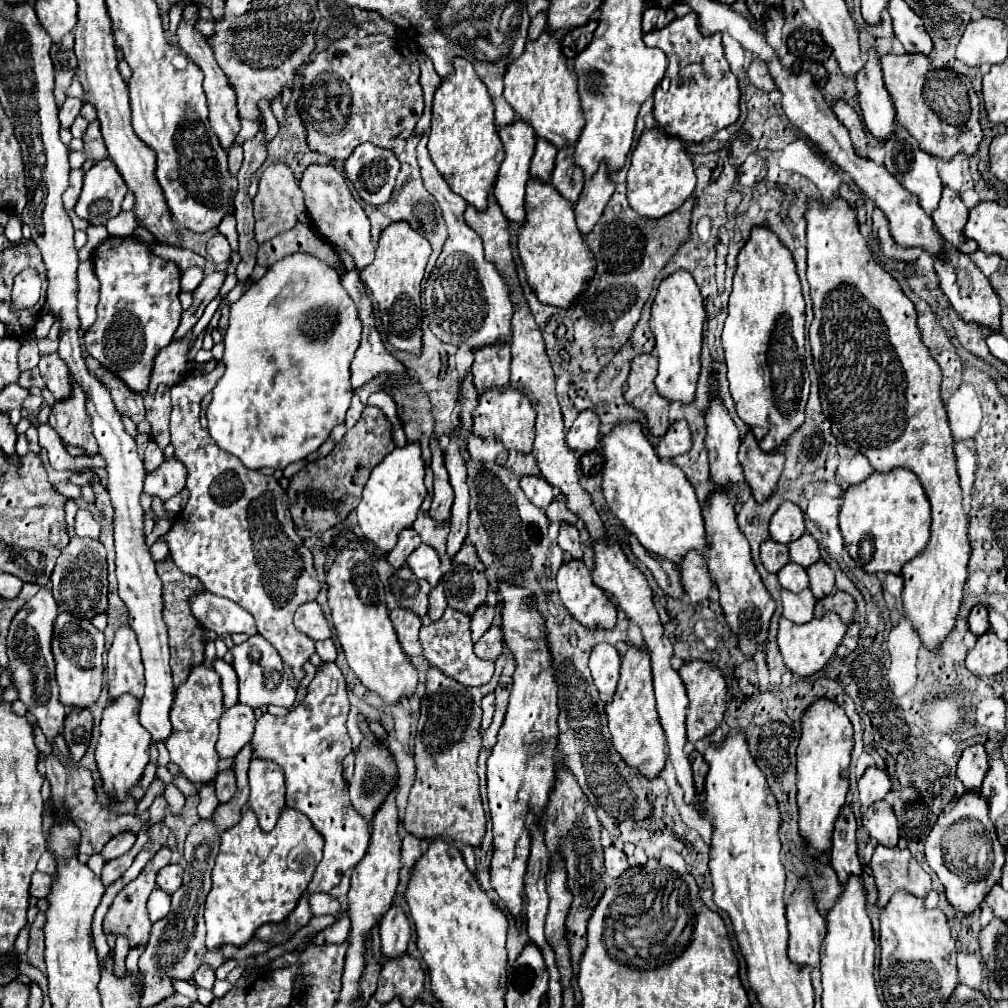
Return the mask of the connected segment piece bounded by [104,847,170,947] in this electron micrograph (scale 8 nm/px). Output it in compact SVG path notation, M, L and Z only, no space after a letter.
M162 847L156 857L140 871L140 875L130 881L112 901L106 917L104 917L104 933L114 933L114 935L124 935L130 941L130 947L138 947L138 945L146 945L148 943L148 935L150 935L150 927L152 921L148 919L148 911L146 911L146 901L150 897L150 893L156 887L156 873L170 863L170 849Z

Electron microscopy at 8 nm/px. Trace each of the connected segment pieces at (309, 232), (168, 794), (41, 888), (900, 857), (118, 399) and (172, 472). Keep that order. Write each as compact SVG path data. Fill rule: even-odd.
M296 223L290 231L284 231L284 233L272 237L270 241L262 243L258 247L256 263L270 267L278 259L282 259L286 255L292 255L292 253L298 253L298 251L312 253L314 257L320 257L322 261L328 261L328 265L332 265L338 271L342 271L340 257L334 253L332 245L328 245L316 233L316 229L312 229L310 223Z
M166 785L164 797L168 799L168 807L172 809L172 813L180 813L180 809L184 807L184 795L174 785Z
M36 871L32 875L32 885L30 885L30 895L32 897L38 897L38 899L46 897L50 893L50 887L52 887L52 877L50 875L44 875L40 871Z
M878 845L874 849L870 867L876 879L878 907L884 907L888 903L888 897L900 889L906 889L916 897L924 897L930 887L930 875L920 867L908 849L888 849L884 845Z
M90 355L86 357L86 367L88 371L110 391L112 401L116 405L116 411L122 417L130 417L136 425L140 421L144 421L144 399L136 393L132 393L114 373L110 373L106 367L102 367L96 359L92 359Z
M172 457L172 459L164 461L158 469L148 473L148 477L144 481L144 491L150 493L152 497L156 495L166 501L184 489L186 475L188 473L184 469L184 463L180 463L176 457Z

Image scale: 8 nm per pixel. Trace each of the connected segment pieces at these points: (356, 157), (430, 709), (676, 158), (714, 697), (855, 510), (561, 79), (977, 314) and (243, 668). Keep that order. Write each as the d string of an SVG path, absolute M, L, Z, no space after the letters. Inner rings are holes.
M372 143L360 145L346 161L344 173L352 181L360 199L378 207L392 195L400 163L390 149L380 149Z
M430 667L426 671L426 695L420 701L420 721L416 731L416 747L414 747L414 761L416 761L416 781L410 791L410 799L406 805L404 815L404 829L420 839L436 839L446 837L452 841L464 841L472 847L482 843L486 831L486 817L480 799L480 785L476 773L476 761L482 747L480 737L480 705L472 701L468 687L450 679L440 669Z
M646 129L632 151L630 169L626 177L626 195L630 207L650 219L660 219L676 209L692 195L696 187L696 175L692 161L684 151L684 143L678 137L668 137L658 129Z
M704 661L684 663L678 669L678 673L686 685L686 693L690 699L688 717L686 717L688 741L696 743L698 739L704 739L710 733L714 733L714 729L722 723L722 715L726 711L726 681L724 681L724 675L718 667L712 667L710 663L704 663Z
M896 467L888 473L874 471L860 485L850 485L842 497L840 531L850 557L868 573L900 573L902 565L922 553L930 539L930 505L924 497L924 489L920 489L920 481L916 481L916 475L910 469Z
M544 33L540 39L528 41L526 51L510 63L508 73L504 77L504 85L504 97L512 105L516 115L534 127L536 137L546 139L538 139L536 143L530 175L544 183L550 183L558 149L574 145L584 127L584 113L580 107L578 75L574 73L574 63L560 53L560 43L554 41L550 33Z
M944 245L942 253L934 259L934 269L940 281L940 289L950 299L950 303L964 321L982 323L986 329L1000 329L1000 299L994 293L988 277L974 265L970 255L958 253ZM942 255L946 255L946 259Z
M252 635L246 643L230 649L230 653L234 655L234 669L240 679L240 703L252 709L262 709L268 705L280 705L288 709L294 705L296 687L290 685L278 651L262 635Z

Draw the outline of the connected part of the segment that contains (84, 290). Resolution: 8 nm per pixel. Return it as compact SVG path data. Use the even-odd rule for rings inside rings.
M90 259L78 263L78 317L80 327L86 331L96 321L96 305L98 305L98 289L100 281L94 273L94 265Z

